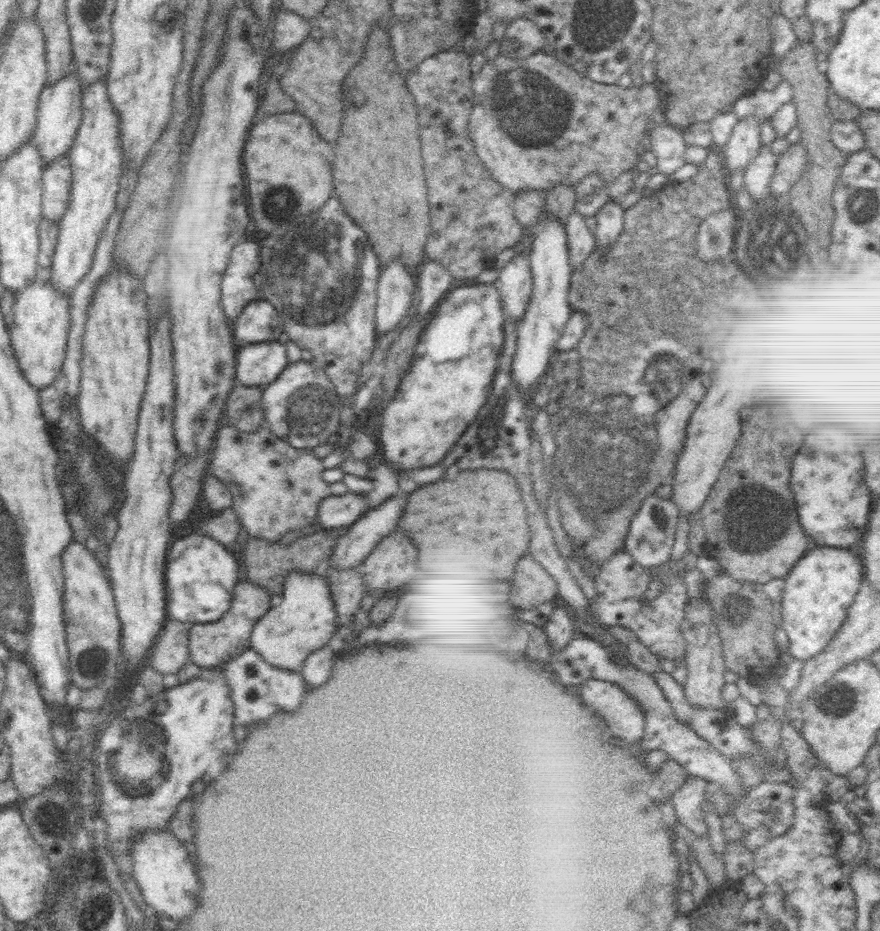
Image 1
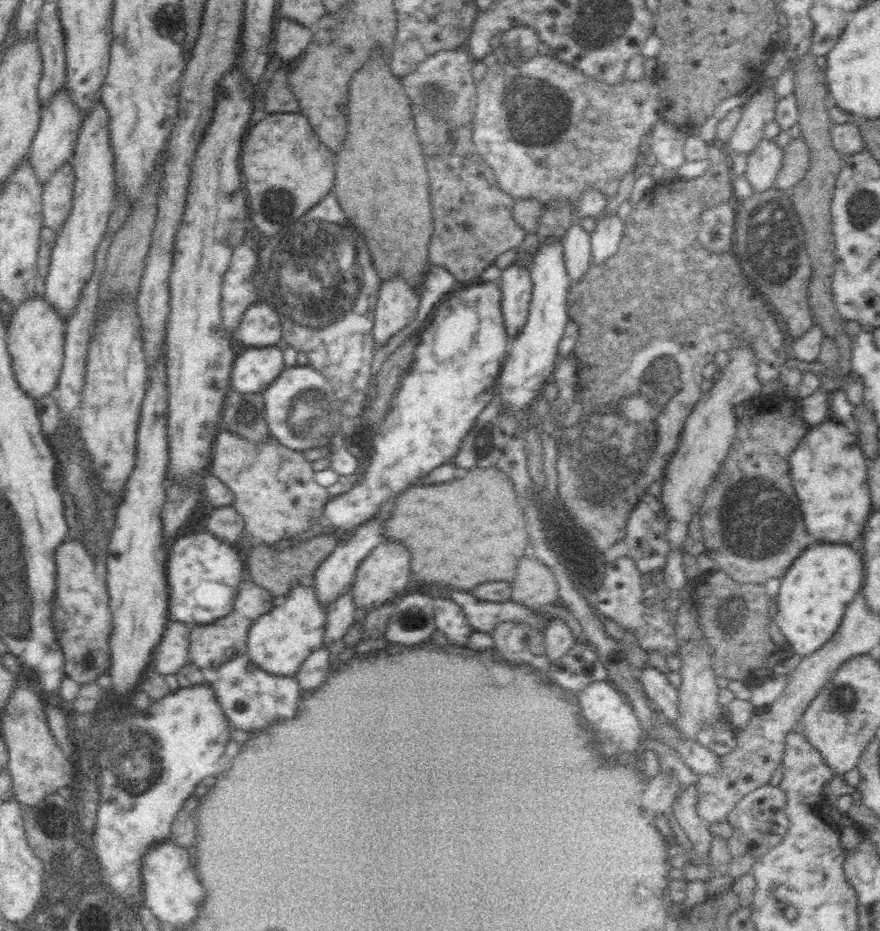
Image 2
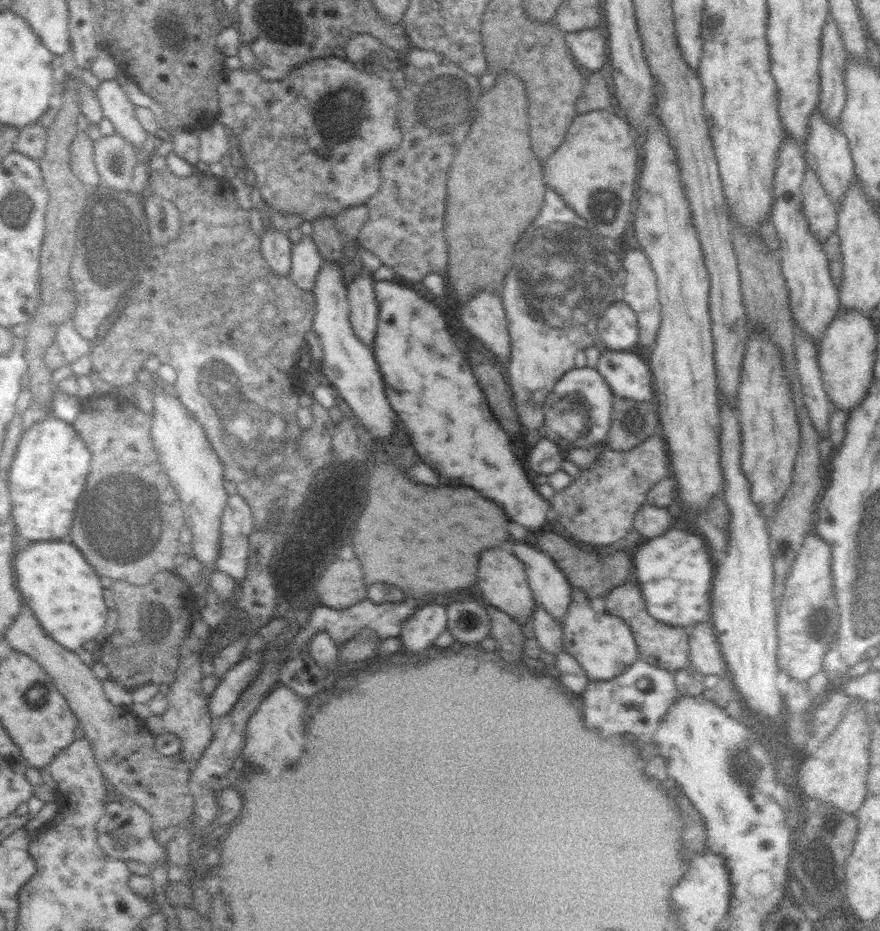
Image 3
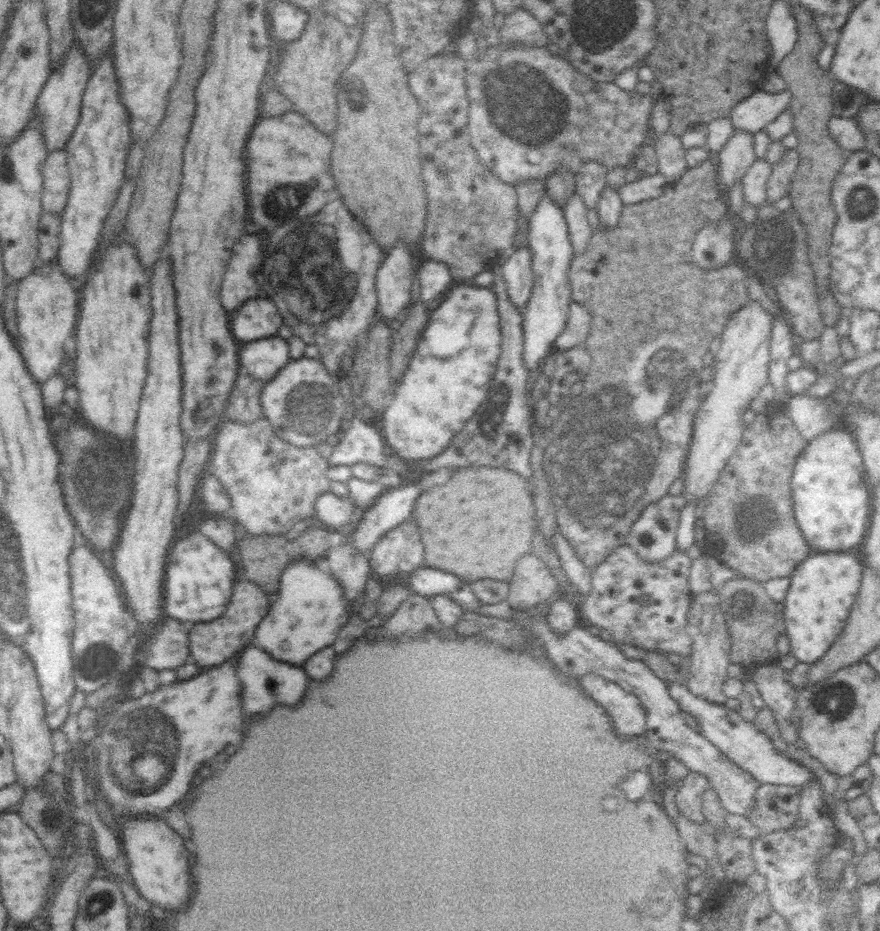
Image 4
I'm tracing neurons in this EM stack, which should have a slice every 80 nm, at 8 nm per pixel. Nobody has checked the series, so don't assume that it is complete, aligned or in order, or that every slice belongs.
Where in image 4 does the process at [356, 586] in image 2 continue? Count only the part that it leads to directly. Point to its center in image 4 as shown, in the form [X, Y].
[401, 552]

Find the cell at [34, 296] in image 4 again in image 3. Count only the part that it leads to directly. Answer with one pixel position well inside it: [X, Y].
[846, 352]

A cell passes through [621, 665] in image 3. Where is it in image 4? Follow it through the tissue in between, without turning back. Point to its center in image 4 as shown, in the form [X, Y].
[304, 618]

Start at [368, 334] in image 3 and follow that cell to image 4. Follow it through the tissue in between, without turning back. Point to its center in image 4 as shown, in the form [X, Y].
[517, 273]

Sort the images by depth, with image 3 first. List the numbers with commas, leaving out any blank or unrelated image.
3, 2, 1, 4

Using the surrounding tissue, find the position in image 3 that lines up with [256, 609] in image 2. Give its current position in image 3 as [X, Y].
[623, 609]

